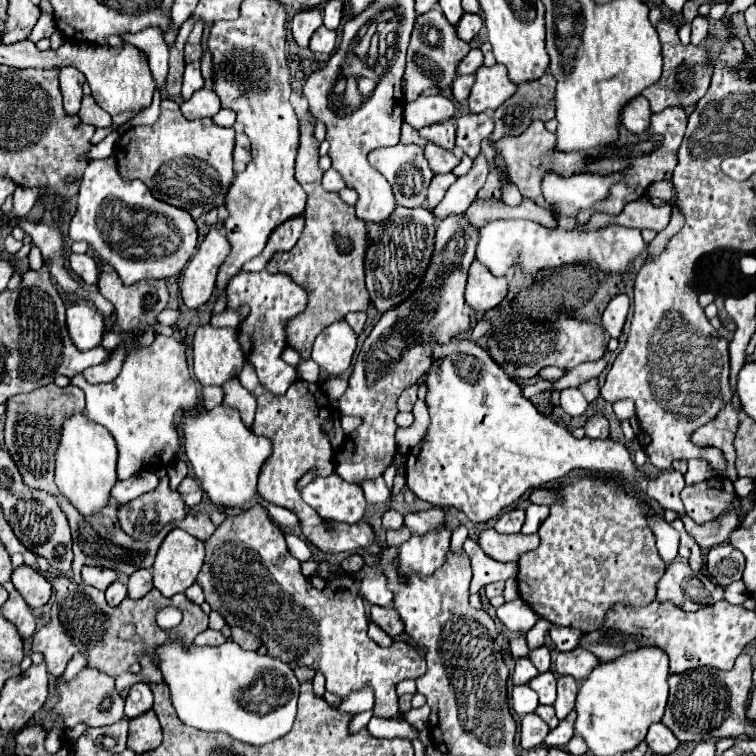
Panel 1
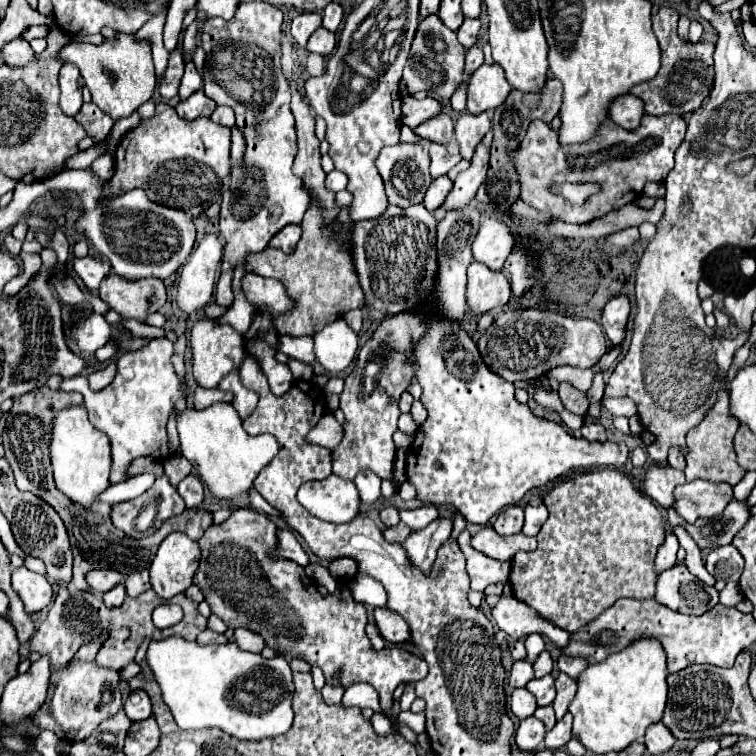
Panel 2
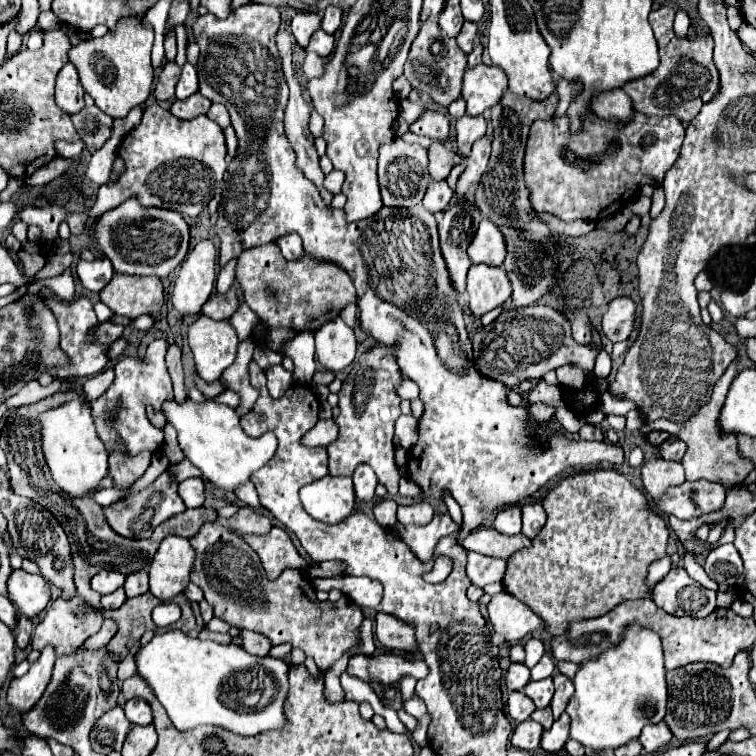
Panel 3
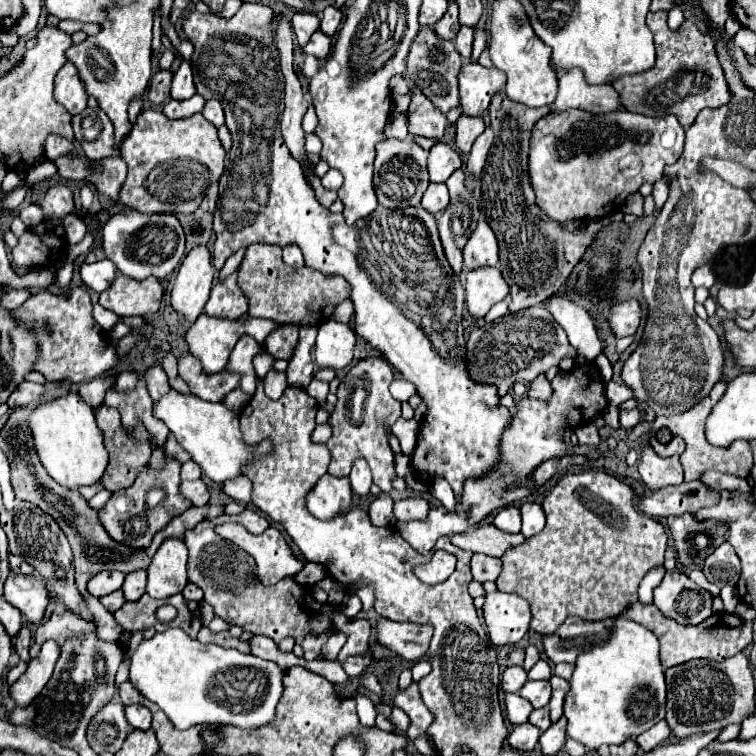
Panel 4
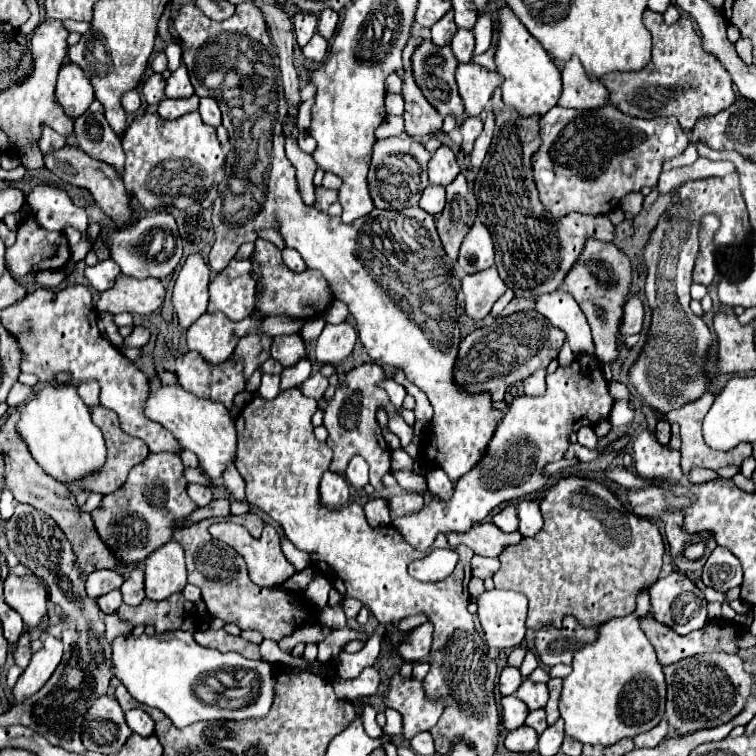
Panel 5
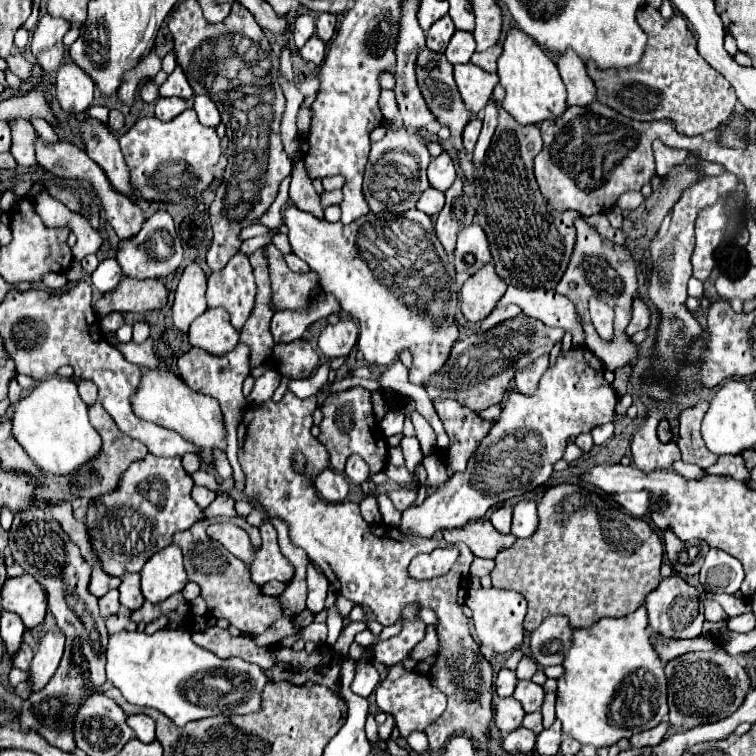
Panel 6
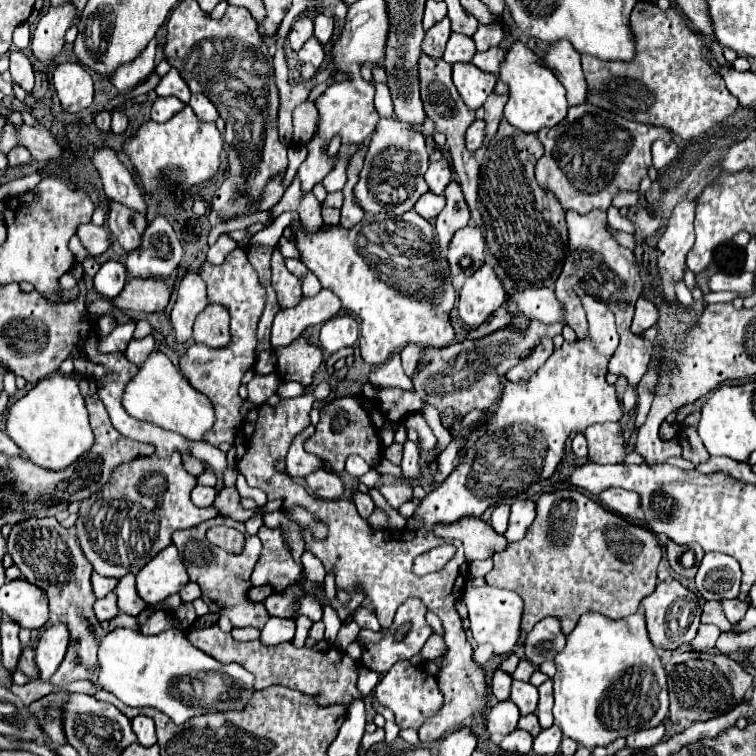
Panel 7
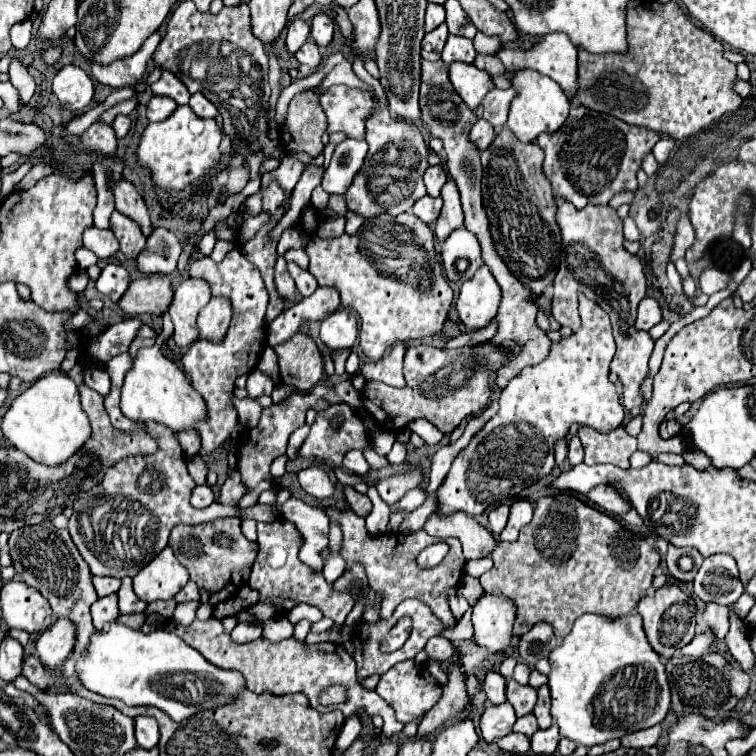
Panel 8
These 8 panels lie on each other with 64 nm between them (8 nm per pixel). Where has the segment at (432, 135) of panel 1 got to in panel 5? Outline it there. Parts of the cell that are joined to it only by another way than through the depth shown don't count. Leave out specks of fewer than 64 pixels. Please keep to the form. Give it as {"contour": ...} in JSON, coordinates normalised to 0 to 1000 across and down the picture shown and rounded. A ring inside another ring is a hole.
{"contour":[[[545,48],[534,63],[534,95],[537,98],[534,98],[532,127],[537,135],[537,143],[534,143],[537,175],[542,180],[569,180],[585,172],[585,153],[577,148],[577,143],[571,143],[571,138],[566,138],[561,124],[545,106],[545,95],[542,95],[542,74],[556,56],[558,56],[556,48]]]}

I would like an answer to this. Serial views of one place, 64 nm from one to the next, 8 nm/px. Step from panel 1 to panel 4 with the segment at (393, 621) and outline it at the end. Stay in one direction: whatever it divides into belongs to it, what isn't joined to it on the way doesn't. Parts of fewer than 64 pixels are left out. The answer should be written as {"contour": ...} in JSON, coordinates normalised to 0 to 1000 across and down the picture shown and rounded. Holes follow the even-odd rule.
{"contour":[[[500,817],[497,828],[497,847],[516,857],[519,862],[529,865],[537,873],[550,876],[556,868],[563,865],[574,831],[569,825],[542,825],[542,823],[519,823],[513,817]]]}

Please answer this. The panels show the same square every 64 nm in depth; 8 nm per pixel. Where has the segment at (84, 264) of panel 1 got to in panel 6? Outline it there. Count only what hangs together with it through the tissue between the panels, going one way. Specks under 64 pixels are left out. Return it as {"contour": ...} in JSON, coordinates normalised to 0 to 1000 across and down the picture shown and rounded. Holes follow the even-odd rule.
{"contour":[[[151,341],[132,347],[132,352],[122,360],[122,376],[132,384],[132,386],[146,386],[153,381],[153,376],[161,368],[161,357],[156,352],[156,347]]]}

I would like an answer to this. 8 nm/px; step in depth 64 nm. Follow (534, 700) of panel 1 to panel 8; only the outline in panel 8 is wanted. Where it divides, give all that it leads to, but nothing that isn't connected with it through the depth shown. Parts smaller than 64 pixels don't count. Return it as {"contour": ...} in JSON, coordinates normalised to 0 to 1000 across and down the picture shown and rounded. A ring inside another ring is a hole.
{"contour":[[[667,929],[661,934],[646,934],[635,952],[638,976],[646,981],[651,981],[653,976],[664,976],[677,968],[680,955],[683,955],[683,942],[677,931]]]}

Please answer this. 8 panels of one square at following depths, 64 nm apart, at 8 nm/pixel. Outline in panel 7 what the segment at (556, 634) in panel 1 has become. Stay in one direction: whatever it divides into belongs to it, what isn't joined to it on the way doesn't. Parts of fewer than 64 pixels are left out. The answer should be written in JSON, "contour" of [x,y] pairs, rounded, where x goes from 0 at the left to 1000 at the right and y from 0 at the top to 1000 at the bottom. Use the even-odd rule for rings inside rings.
{"contour":[[[638,775],[638,778],[614,780],[611,794],[622,810],[622,833],[627,847],[632,852],[651,852],[653,865],[672,865],[688,844],[688,820],[693,810],[693,796],[688,794],[688,788],[675,780]]]}

